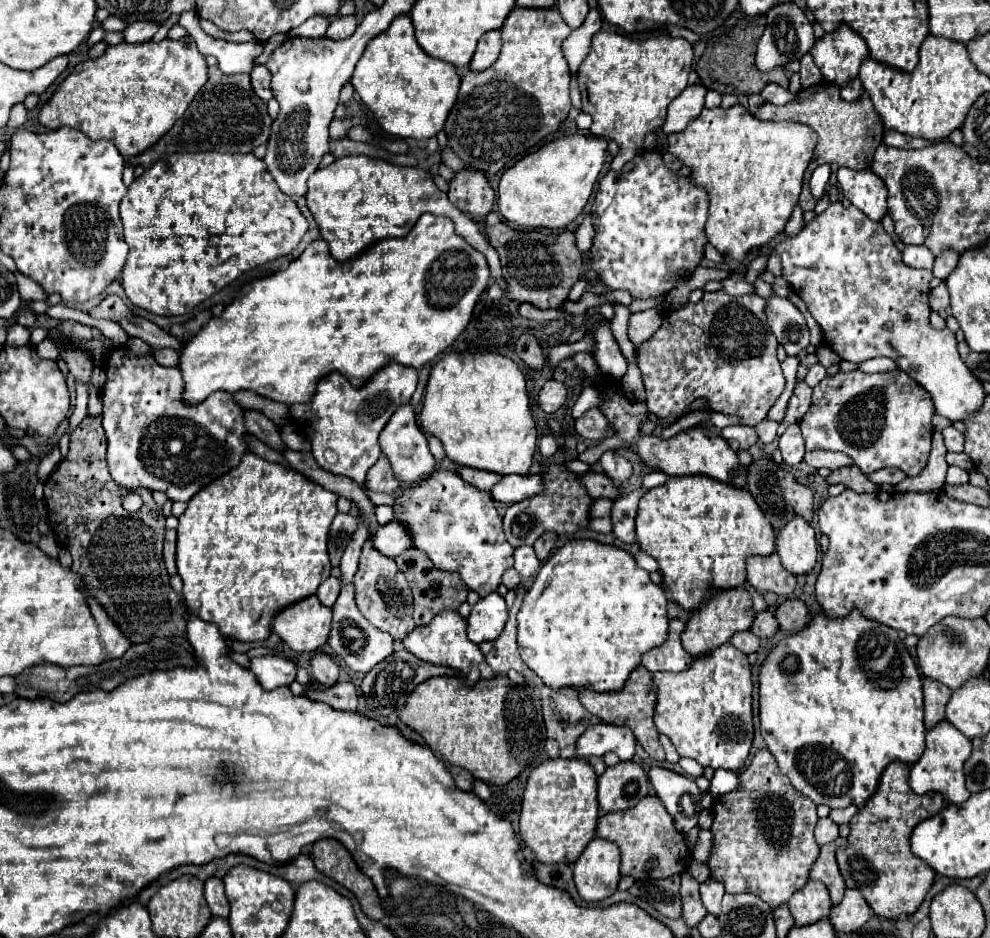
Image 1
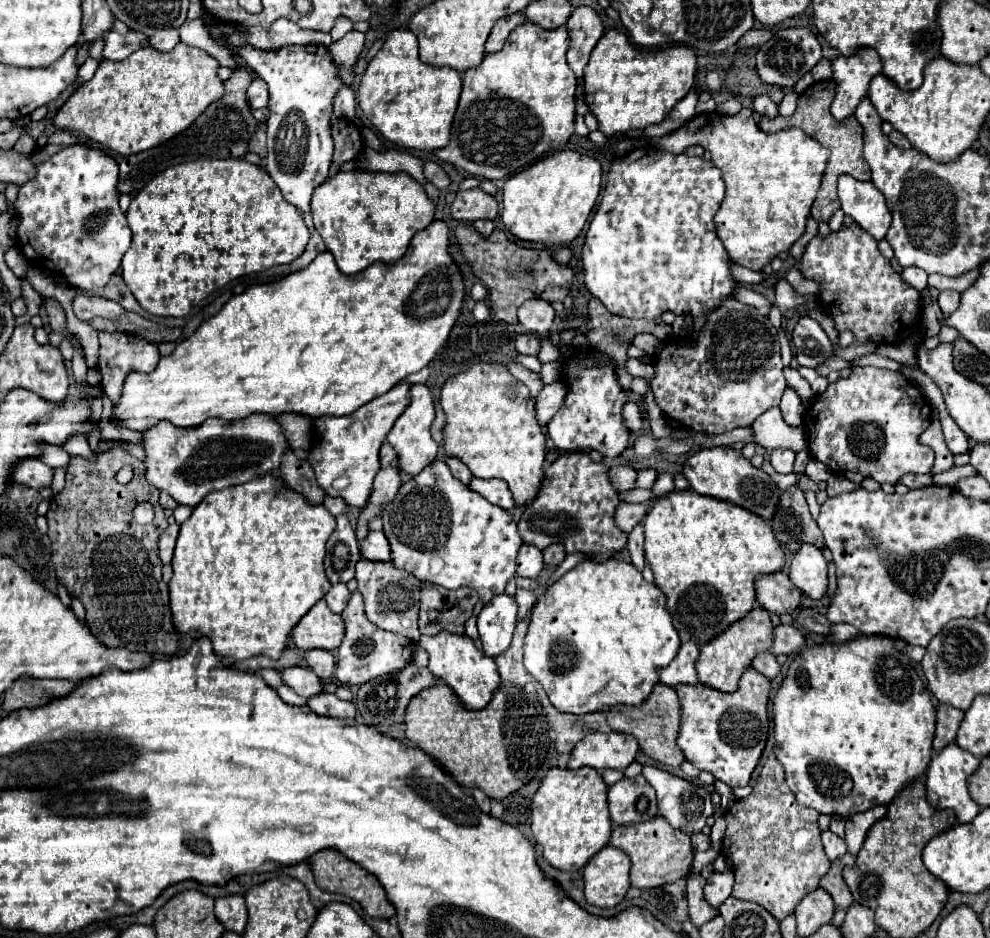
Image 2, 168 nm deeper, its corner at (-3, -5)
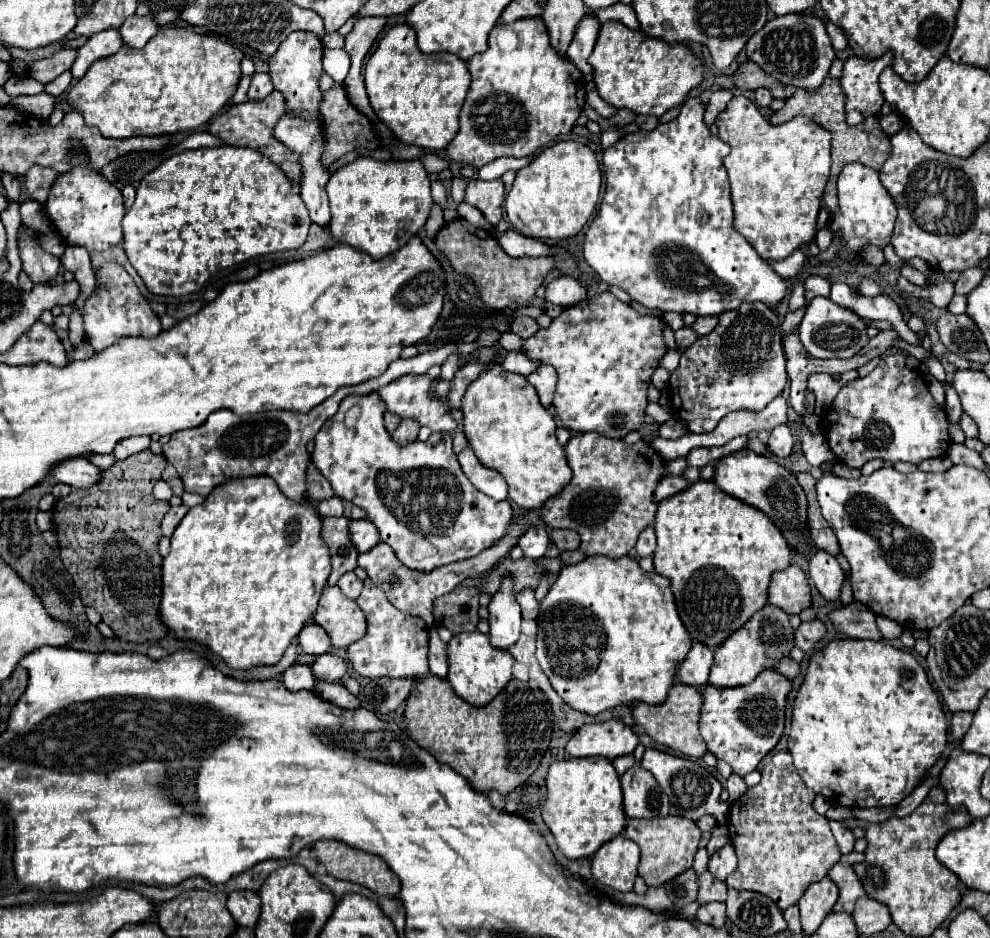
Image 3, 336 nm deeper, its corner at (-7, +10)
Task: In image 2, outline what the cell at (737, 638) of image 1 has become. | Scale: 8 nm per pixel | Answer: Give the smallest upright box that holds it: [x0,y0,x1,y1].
[752,654,780,678]

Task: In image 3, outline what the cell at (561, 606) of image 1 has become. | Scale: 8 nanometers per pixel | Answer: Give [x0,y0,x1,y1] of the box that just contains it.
[536,555,692,715]

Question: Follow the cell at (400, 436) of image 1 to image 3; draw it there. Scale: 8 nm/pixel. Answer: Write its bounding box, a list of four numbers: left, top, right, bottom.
[378,367,456,431]

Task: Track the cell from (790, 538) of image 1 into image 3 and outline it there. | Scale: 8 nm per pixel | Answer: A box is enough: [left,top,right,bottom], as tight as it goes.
[808,549,844,601]

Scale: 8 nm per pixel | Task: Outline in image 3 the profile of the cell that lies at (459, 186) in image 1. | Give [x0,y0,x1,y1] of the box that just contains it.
[464,179,504,225]

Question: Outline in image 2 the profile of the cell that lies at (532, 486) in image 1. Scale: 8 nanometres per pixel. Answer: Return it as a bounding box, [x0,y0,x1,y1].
[468,476,514,510]

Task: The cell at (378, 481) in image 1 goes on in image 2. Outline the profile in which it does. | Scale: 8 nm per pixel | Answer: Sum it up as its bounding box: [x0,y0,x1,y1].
[380,442,398,466]

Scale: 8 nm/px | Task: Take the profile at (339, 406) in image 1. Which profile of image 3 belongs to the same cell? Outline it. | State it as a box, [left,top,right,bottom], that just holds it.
[312,391,516,571]

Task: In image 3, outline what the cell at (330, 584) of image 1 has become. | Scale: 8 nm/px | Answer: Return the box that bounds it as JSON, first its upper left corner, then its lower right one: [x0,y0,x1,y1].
[338,571,362,599]

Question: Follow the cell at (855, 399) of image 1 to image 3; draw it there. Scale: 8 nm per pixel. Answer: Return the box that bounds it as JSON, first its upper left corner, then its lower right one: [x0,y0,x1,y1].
[822,351,950,469]

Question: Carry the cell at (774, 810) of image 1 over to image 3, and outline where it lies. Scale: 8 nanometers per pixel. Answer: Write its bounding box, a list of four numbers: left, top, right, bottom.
[726,751,842,911]

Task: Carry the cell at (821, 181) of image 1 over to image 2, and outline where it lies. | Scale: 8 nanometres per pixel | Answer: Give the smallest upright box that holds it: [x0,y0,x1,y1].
[838,174,892,240]

